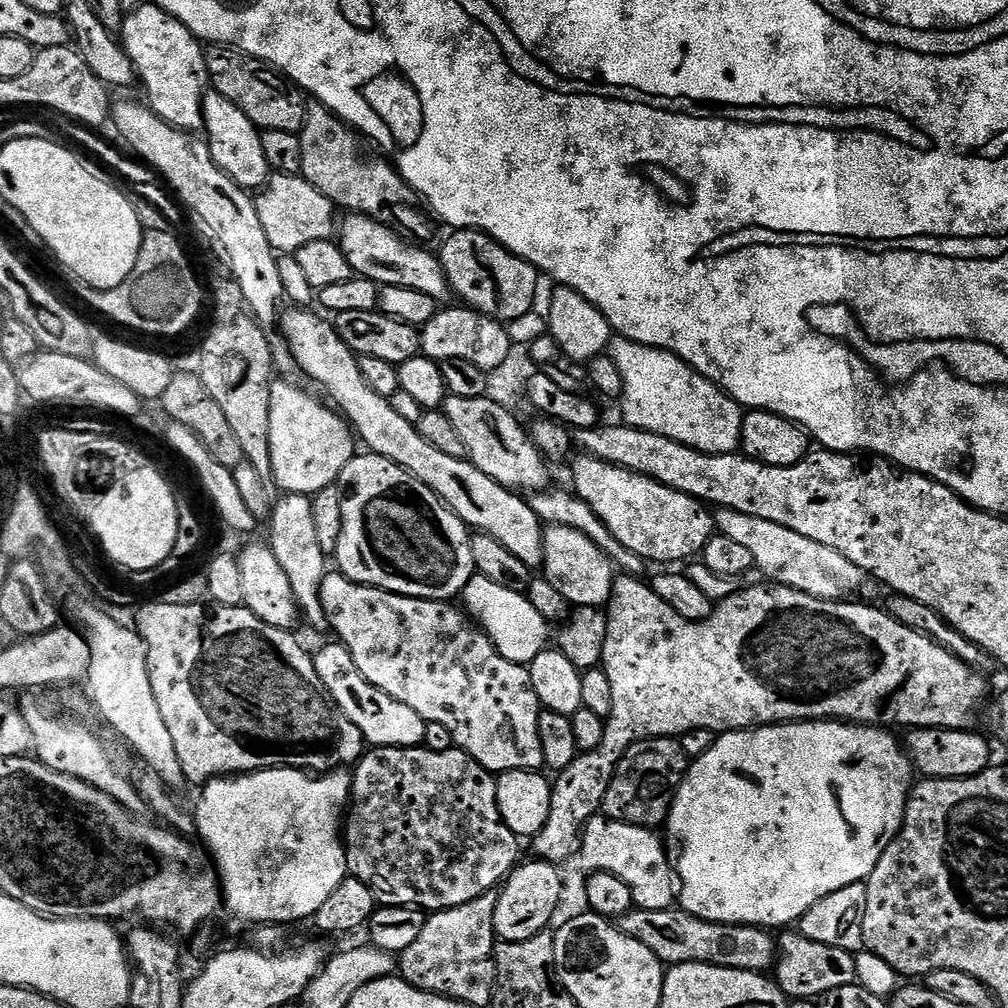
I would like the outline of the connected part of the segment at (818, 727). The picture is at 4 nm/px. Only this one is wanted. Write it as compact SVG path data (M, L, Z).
M805 720L766 724L717 735L712 740L710 750L706 750L689 763L688 773L680 783L680 788L672 800L672 808L668 811L666 829L668 828L669 834L680 843L680 861L677 859L674 864L678 877L679 907L691 916L710 922L753 924L756 928L777 930L776 928L783 929L785 926L795 925L806 914L806 910L810 910L814 902L826 898L826 894L834 894L834 890L842 890L842 886L867 881L889 838L899 832L904 822L904 808L908 804L908 794L914 784L914 769L905 745L901 741L899 744L888 732L891 731L880 726L834 720Z

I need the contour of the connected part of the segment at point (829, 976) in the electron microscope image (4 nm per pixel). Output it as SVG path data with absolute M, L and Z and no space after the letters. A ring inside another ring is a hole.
M785 931L778 940L778 959L774 965L774 983L777 984L785 996L792 1000L811 1000L825 996L830 990L850 986L856 983L856 957L846 950L838 950L834 946L822 946L822 942L810 942L810 938L801 936L799 931Z

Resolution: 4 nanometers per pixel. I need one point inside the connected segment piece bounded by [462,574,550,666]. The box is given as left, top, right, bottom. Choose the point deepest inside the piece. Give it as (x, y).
(518, 632)

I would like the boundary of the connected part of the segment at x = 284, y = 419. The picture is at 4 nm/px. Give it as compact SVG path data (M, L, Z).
M283 378L277 379L272 384L269 404L270 458L273 478L279 489L288 494L311 497L323 488L333 487L339 481L346 462L350 462L352 457L357 455L358 444L348 421L339 412L333 410L327 403L319 404L310 393L296 387L300 386Z

